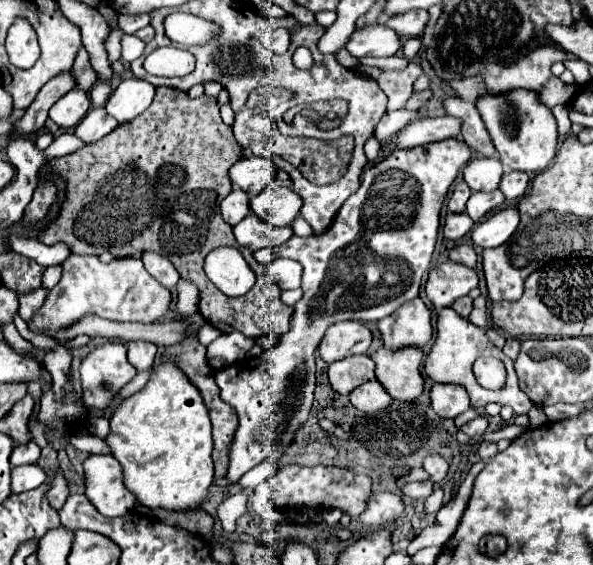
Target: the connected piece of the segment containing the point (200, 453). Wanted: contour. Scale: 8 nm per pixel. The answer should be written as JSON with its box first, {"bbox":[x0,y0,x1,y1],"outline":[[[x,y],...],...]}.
{"bbox":[105,361,213,511],"outline":[[[161,361],[157,369],[153,369],[151,379],[147,381],[147,385],[131,395],[129,399],[121,401],[111,417],[111,433],[105,437],[107,445],[113,451],[113,457],[121,463],[123,467],[123,481],[125,487],[129,491],[133,491],[133,495],[137,495],[137,501],[149,509],[169,509],[169,511],[193,511],[193,509],[201,509],[203,503],[209,499],[209,487],[213,485],[213,461],[211,461],[211,449],[213,449],[213,441],[211,441],[211,421],[209,421],[209,413],[205,409],[205,405],[201,405],[201,395],[199,391],[189,383],[189,379],[171,363],[171,361]]]}

